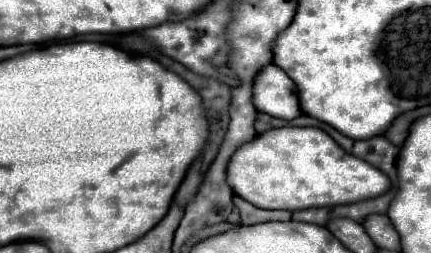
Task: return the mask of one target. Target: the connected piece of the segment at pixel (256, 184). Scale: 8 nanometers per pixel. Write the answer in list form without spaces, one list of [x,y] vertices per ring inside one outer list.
[[[284,126],[272,128],[242,144],[228,160],[226,182],[246,202],[268,210],[304,210],[338,206],[380,196],[390,190],[384,172],[346,154],[324,130]]]

